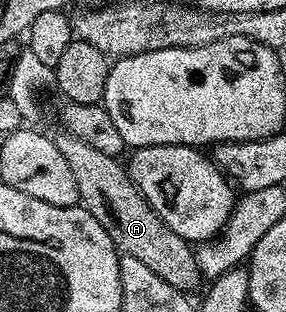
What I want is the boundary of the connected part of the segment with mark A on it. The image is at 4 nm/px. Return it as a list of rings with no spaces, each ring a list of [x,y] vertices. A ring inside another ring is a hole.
[[[63,131],[58,135],[53,138],[54,144],[72,170],[79,202],[104,226],[104,231],[112,238],[119,254],[135,257],[161,280],[181,291],[189,291],[202,281],[197,254],[189,240],[170,229],[148,205],[147,199],[136,189],[127,174],[125,166],[115,156],[102,153],[78,137]]]

